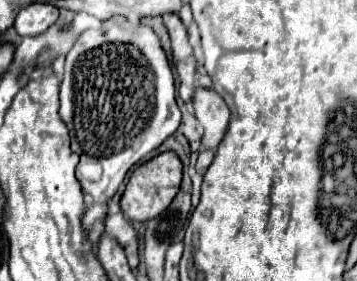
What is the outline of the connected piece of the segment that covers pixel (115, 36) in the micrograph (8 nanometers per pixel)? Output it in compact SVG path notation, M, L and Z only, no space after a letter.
M121 16L103 22L103 26L97 30L85 30L67 54L59 100L61 120L69 128L71 136L71 150L81 158L77 164L77 180L81 182L81 188L93 196L93 204L87 208L83 218L83 228L87 234L91 234L93 222L97 218L105 218L107 202L117 192L129 168L143 156L153 152L157 146L161 146L161 142L179 128L181 112L175 102L173 74L159 38L149 26L129 22Z

